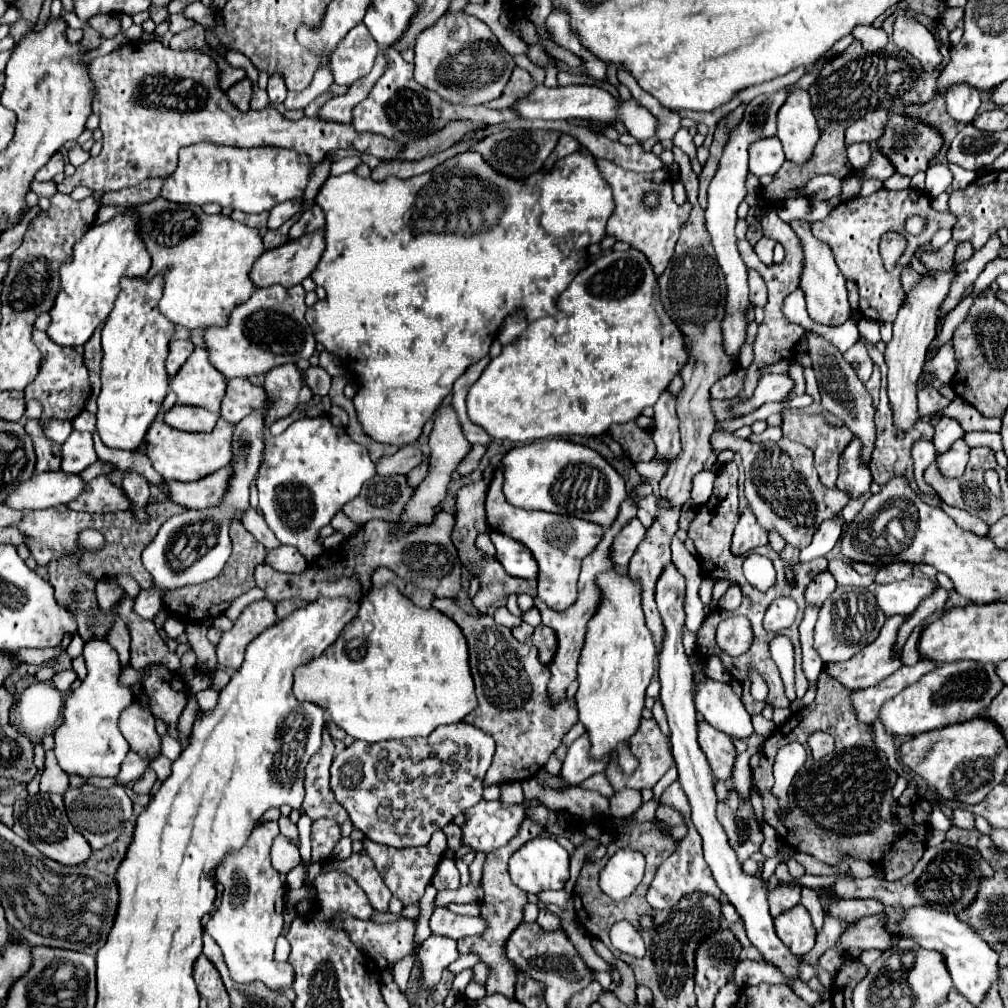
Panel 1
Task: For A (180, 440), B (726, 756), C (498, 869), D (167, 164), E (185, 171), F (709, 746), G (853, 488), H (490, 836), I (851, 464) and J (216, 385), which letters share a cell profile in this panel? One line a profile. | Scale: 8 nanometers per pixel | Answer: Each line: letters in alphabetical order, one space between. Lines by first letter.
A
B F
C
D
E
G I
H
J

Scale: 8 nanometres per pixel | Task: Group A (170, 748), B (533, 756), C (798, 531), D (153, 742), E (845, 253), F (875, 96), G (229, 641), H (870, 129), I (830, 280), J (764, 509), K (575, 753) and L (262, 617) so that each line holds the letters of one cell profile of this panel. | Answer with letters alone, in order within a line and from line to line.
A
B
C J
D
E
F
G L
H
I
K

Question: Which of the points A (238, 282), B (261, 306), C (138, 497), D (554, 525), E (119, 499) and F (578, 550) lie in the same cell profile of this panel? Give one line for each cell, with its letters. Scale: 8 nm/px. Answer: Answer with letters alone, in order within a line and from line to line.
A
B
C
D F
E

